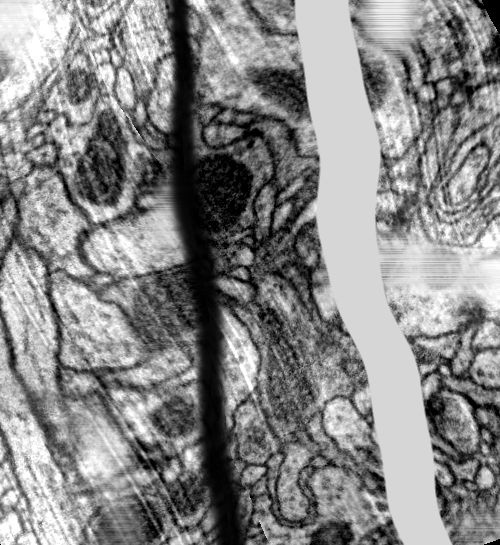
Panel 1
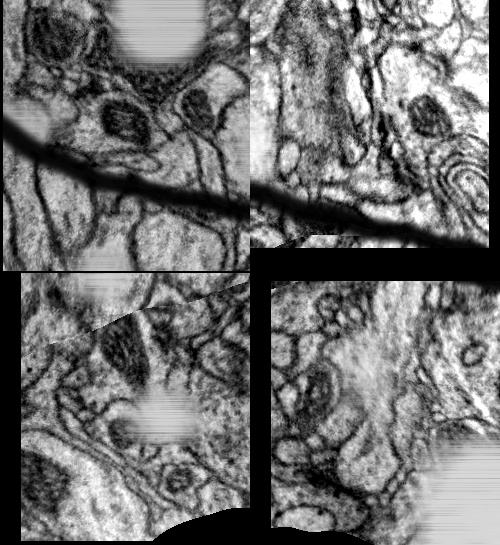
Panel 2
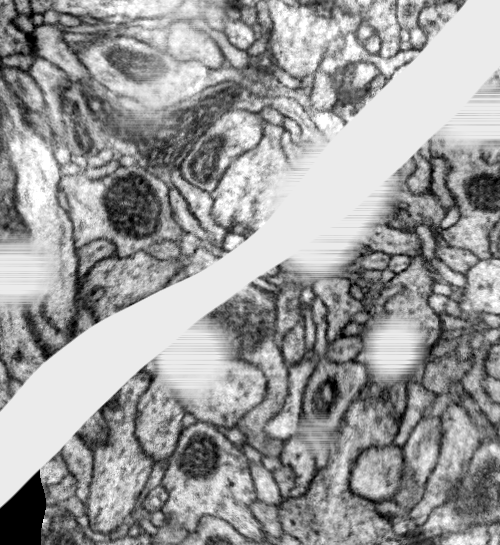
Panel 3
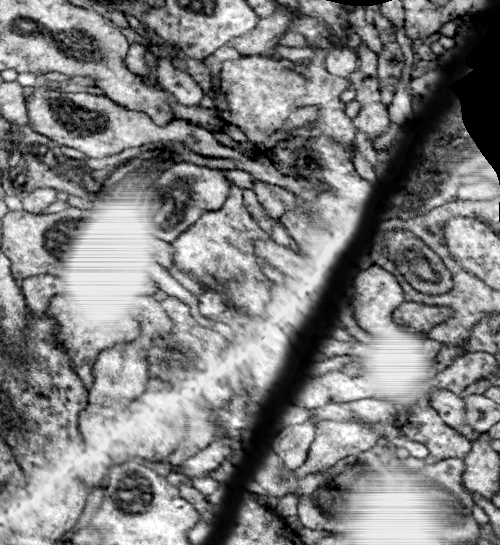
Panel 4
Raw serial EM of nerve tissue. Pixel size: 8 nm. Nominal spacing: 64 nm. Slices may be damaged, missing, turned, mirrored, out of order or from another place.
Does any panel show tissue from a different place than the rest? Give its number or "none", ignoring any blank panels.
none

